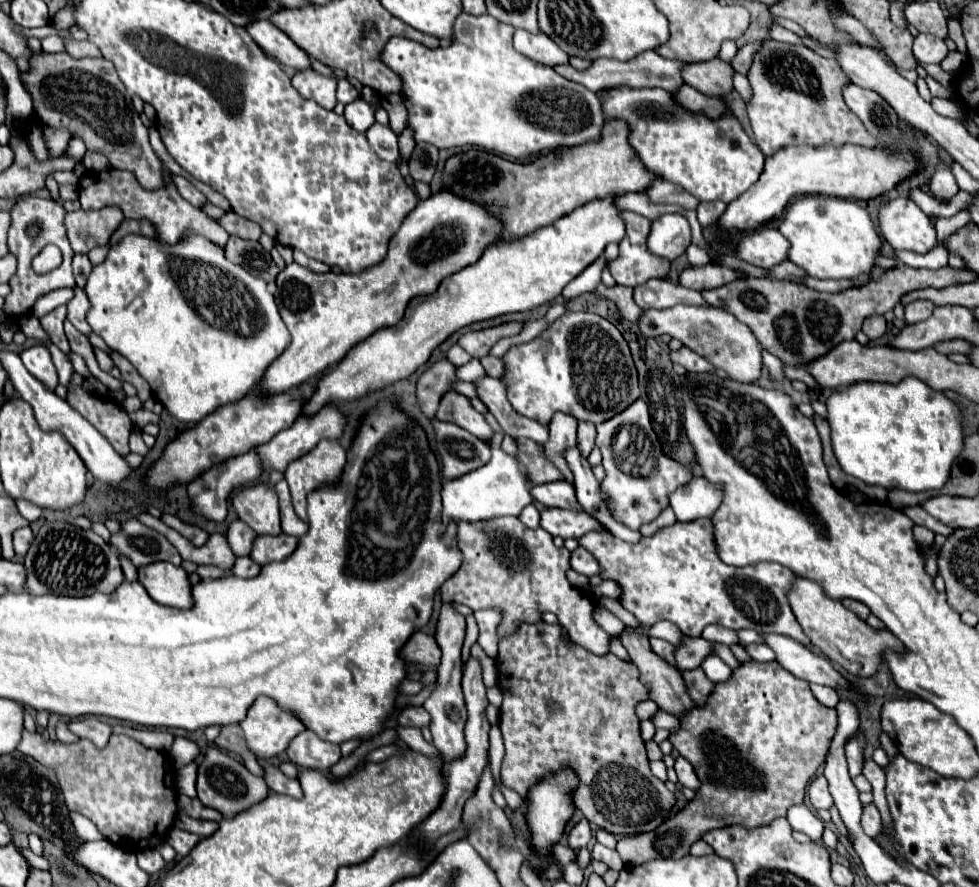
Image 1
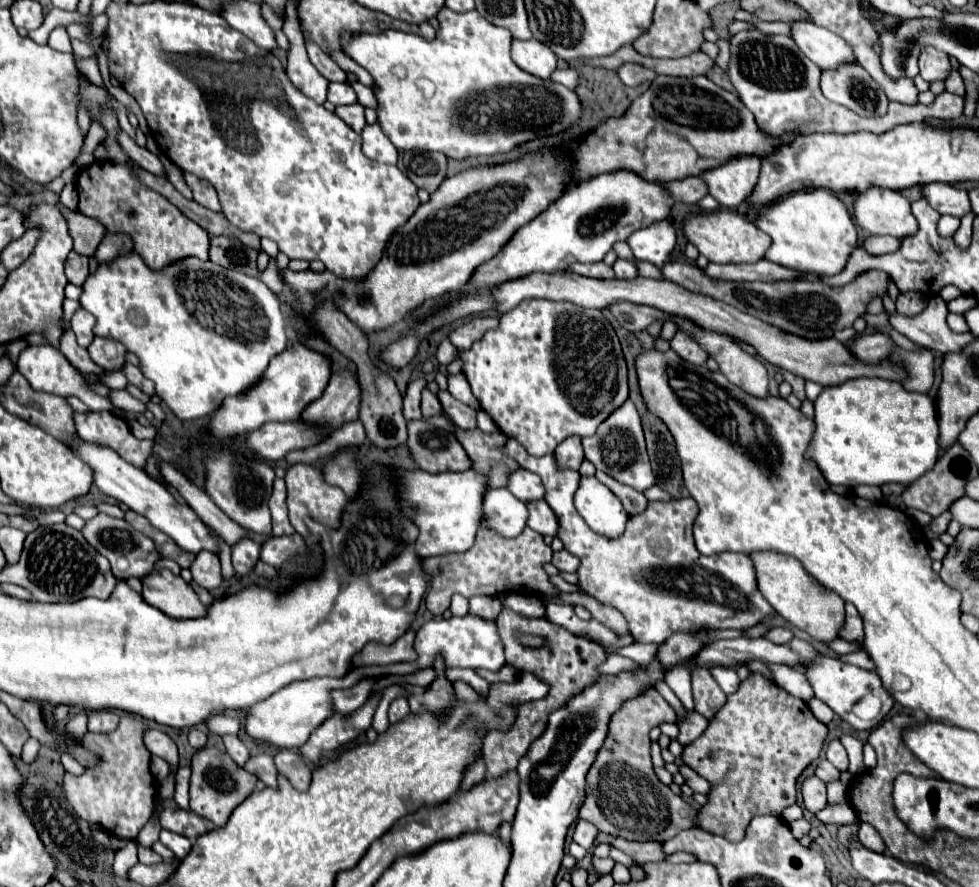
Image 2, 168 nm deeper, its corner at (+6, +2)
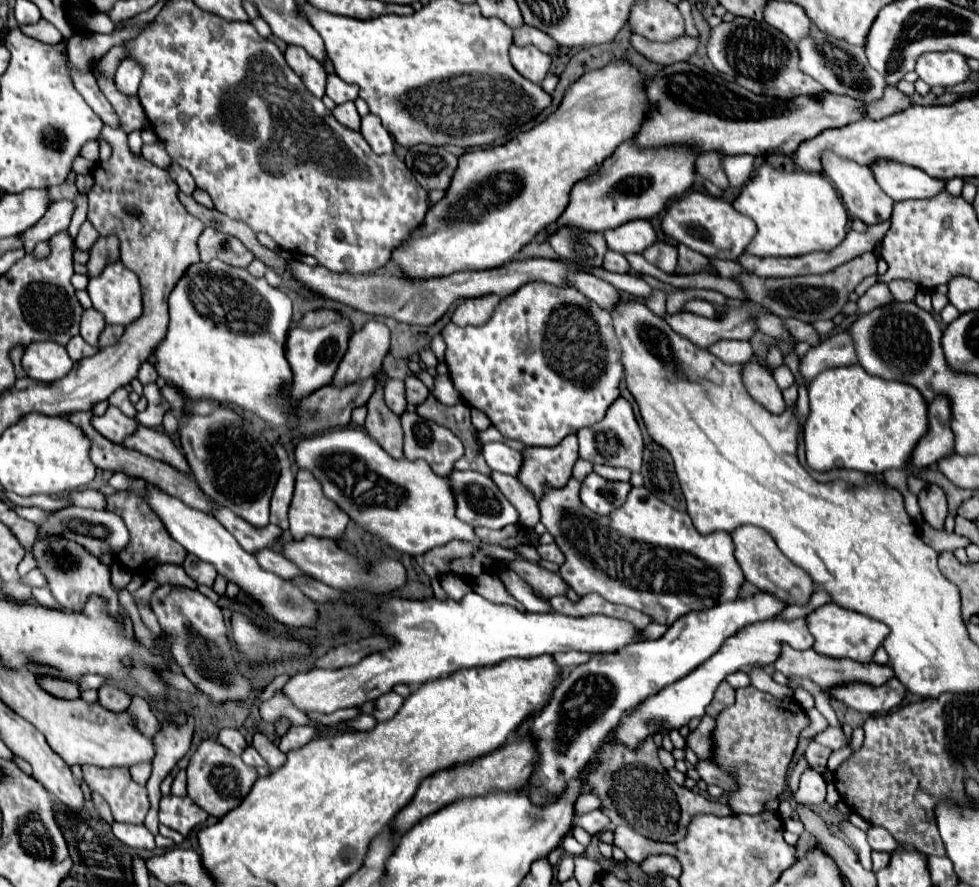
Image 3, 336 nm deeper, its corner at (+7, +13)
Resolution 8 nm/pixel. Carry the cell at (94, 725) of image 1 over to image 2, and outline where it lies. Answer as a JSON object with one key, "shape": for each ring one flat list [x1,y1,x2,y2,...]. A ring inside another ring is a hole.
{"shape":[[112,710,90,712,88,714,88,730,90,732,112,732,120,722,120,716]]}

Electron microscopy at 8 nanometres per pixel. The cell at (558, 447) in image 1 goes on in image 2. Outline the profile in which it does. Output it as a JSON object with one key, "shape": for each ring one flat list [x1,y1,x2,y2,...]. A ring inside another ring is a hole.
{"shape":[[508,440,502,452,542,478,546,488,544,500,556,512,560,524,556,536,562,540,564,548,580,560,576,570,580,590,602,604,614,606,626,618,628,628,638,642,662,644,678,630,752,628,764,616,774,614,772,606,758,592,754,564,748,556,736,552,704,556,696,550,692,524,698,508,692,498,648,502,642,514,628,518,628,526,622,536,606,538,592,532,574,508,572,498,580,482,578,472,556,468,554,454,546,454,542,458,526,454,516,440],[664,586,676,588,666,590],[702,588,708,592,704,598]]}

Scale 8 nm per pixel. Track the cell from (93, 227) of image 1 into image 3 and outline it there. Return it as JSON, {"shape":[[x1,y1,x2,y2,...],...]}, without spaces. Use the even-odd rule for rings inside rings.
{"shape":[[85,221,79,229,79,235,75,237,75,247,77,249,83,249,83,251,89,251,93,241,99,237,99,233,93,229,93,225,89,221]]}

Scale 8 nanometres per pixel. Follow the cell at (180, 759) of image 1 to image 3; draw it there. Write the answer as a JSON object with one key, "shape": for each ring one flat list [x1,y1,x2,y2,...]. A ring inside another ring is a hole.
{"shape":[[145,761,145,763,137,763,137,765,131,767,131,775,133,775,135,781,139,781,139,783,147,783,147,779,149,779,149,775,151,775,151,769,153,769,153,765,151,765,149,761]]}

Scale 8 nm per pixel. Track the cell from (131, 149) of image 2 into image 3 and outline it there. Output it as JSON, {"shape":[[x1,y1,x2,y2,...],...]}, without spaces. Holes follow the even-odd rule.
{"shape":[[69,63,69,69,71,69,71,75,73,75,73,83,75,83,75,89,83,95,83,99,87,101,87,105,99,115,99,119,113,127,113,129,121,129,121,121,117,117,117,113,113,111,111,103,105,99,105,95,101,93,93,73,79,73,73,69,73,65]]}

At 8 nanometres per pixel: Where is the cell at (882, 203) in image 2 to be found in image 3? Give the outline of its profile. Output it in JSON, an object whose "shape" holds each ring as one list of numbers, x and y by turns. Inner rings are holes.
{"shape":[[823,153,823,171,833,181,833,185,837,187,837,191,839,191,839,195,841,195,841,199,843,199,851,217,861,219,867,225,877,225,877,223,889,221,895,201,891,197,887,197,887,193,883,193,883,189,879,187,871,167,867,169,865,165,859,165,855,161,841,159,833,153]]}

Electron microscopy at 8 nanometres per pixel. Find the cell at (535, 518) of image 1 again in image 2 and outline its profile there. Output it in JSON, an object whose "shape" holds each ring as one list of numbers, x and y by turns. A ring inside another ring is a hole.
{"shape":[[508,488,484,492,484,528,494,530,504,538,518,536,528,520,528,510,522,500,512,496]]}

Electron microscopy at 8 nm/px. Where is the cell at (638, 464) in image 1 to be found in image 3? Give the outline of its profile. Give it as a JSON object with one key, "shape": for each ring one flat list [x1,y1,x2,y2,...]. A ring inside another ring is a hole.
{"shape":[[619,397,609,409,607,415,585,429,577,431,579,437,579,457,587,459,591,463,603,463,603,465,611,465,611,467,625,467,631,473,639,473,641,471,641,457,643,457,643,435,639,429,639,423,635,419,633,407,629,405,627,399]]}

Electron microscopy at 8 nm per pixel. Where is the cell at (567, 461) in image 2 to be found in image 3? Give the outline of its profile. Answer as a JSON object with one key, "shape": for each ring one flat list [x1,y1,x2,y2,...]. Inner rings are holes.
{"shape":[[569,435,555,447,529,447,523,453,525,463,519,479,535,493,537,499,541,499,545,481,553,487,563,487,563,483,567,483,577,457,575,435]]}

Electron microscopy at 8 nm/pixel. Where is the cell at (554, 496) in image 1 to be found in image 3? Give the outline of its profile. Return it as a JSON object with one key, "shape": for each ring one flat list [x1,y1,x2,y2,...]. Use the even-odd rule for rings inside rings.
{"shape":[[485,443,483,457,493,471,505,475,519,475,519,469,523,467,523,455,505,443]]}

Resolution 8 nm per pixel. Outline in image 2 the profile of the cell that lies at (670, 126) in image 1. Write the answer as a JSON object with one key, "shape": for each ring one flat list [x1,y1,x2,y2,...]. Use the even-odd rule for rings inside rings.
{"shape":[[742,156,738,160,726,162,720,168,702,172,700,176,710,188,710,194,726,208,734,210,740,206,754,190,760,174,760,158]]}

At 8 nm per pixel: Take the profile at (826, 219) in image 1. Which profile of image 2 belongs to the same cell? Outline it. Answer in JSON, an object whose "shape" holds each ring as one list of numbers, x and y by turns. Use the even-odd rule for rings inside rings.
{"shape":[[824,188,792,192,782,200,764,206,758,212,754,224,772,238,766,258,800,272,834,276,846,266,850,252,858,244,856,226,846,206,830,190]]}

